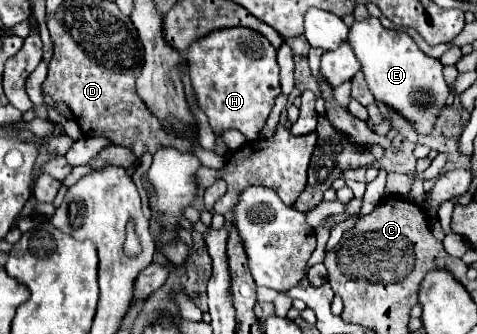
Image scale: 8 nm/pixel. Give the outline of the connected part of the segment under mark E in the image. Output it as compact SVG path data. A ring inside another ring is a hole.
M378 18L354 22L348 34L348 44L354 48L356 58L362 64L364 78L370 92L376 96L376 102L382 102L396 110L414 126L418 134L430 134L438 120L440 108L446 104L450 94L448 84L442 76L442 64L436 58L424 54L410 34L388 30L380 24ZM418 92L431 96L426 96L426 102L416 102L415 98L420 98L415 96Z

